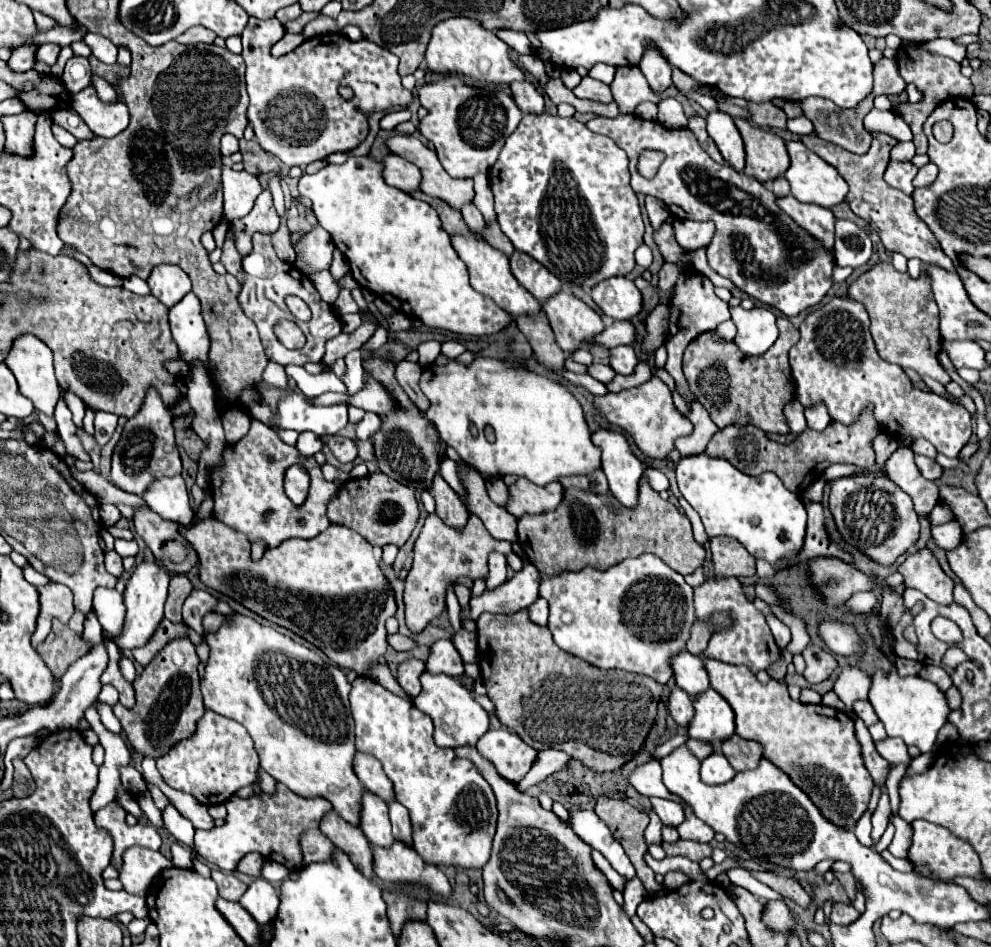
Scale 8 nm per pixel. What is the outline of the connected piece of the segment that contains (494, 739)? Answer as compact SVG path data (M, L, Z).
M508 729L488 731L476 743L476 749L480 751L480 755L484 755L488 761L496 765L498 773L504 779L512 783L518 783L524 779L526 771L530 769L536 757L536 751Z

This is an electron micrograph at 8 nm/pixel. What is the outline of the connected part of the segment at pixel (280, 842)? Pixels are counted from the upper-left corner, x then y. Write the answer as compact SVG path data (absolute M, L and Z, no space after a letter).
M278 783L274 795L262 795L250 799L240 799L238 795L232 795L224 805L228 809L228 817L222 827L214 827L212 831L196 829L194 833L194 851L204 861L220 867L222 871L234 871L240 857L250 851L258 851L264 859L282 863L288 871L300 871L304 859L300 847L300 835L304 831L318 829L320 819L328 811L332 811L332 805L326 799L300 797L282 783Z

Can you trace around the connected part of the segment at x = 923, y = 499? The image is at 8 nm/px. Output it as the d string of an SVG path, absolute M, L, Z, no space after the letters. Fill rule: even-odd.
M898 447L886 461L886 473L902 491L912 497L916 513L928 517L932 507L940 501L938 487L920 475L914 463L914 451L910 447Z

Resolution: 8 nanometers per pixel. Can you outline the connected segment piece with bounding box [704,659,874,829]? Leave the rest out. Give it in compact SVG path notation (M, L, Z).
M704 659L712 689L718 691L734 709L736 733L764 745L764 757L778 765L802 787L818 805L822 815L836 825L852 829L868 809L874 781L862 763L860 741L854 721L844 711L824 705L804 705L790 699L778 681L762 685L746 667Z

